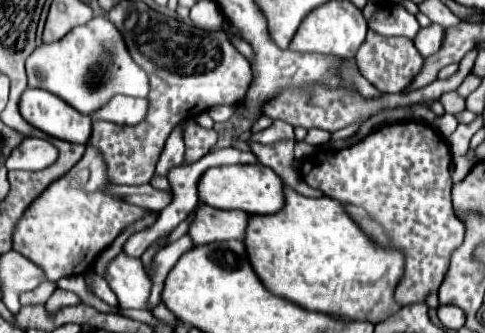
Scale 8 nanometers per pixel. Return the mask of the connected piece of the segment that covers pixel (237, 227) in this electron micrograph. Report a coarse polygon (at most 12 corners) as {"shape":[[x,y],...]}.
{"shape":[[199,205],[193,245],[243,239],[249,215]]}

